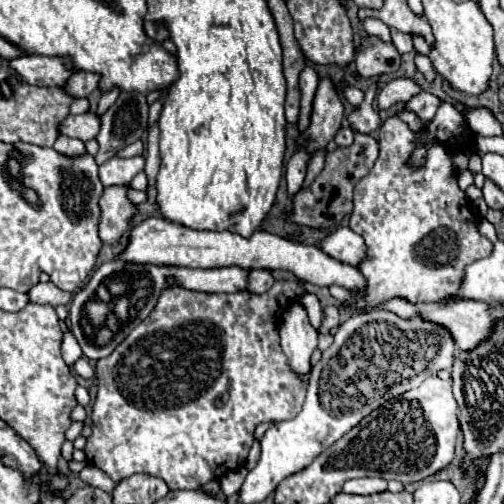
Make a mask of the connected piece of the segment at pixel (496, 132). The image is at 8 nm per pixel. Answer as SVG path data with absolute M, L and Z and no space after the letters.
M475 106L469 110L461 112L469 124L469 128L477 134L477 136L501 136L503 134L503 126L501 122L493 116L493 112L485 106Z

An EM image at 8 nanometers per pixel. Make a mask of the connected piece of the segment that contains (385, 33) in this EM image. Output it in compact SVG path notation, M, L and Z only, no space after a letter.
M365 20L363 22L363 28L367 30L367 34L371 36L377 36L381 38L383 42L389 42L391 36L389 36L389 26L385 22L379 22L379 20Z

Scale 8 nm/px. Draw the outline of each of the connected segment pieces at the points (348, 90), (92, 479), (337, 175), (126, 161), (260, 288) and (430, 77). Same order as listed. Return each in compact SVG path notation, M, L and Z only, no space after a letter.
M345 86L345 88L343 88L343 98L345 98L349 104L359 106L359 104L363 102L363 92L361 92L359 88L355 88L355 86Z
M87 464L81 472L79 472L79 478L85 482L85 484L89 484L89 486L95 486L95 488L101 488L101 490L105 490L105 492L111 492L113 488L115 488L115 482L109 478L109 476L105 476L97 466L93 466L93 464Z
M355 132L355 142L349 148L337 148L335 152L325 156L325 168L315 178L315 182L307 190L299 190L293 198L293 222L315 226L315 228L331 228L339 226L343 216L353 210L353 188L375 164L379 156L379 144L369 134Z
M135 156L135 158L109 158L105 164L99 166L99 176L105 186L127 186L135 174L139 174L145 168L145 158Z
M251 270L249 274L249 292L257 292L263 294L273 286L275 278L269 270Z
M415 55L415 64L419 71L423 73L428 82L432 83L437 75L437 72L433 68L431 61L426 55Z

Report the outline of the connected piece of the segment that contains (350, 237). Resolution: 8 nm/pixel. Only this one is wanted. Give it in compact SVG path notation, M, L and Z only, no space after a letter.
M339 226L331 234L327 234L319 242L319 248L327 256L331 256L343 264L351 264L351 266L357 266L365 258L363 238L345 226Z

